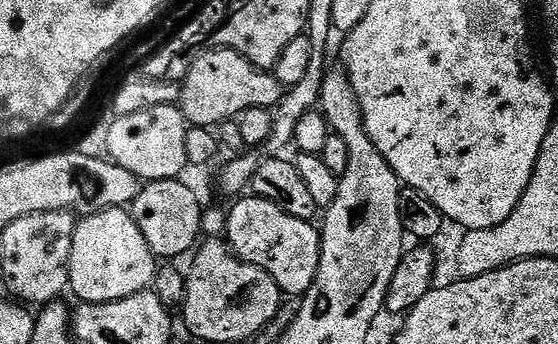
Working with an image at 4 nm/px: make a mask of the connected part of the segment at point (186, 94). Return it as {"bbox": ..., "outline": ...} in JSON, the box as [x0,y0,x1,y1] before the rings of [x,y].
{"bbox":[179,50,283,128],"outline":[[[212,50],[203,52],[191,72],[187,72],[180,83],[179,109],[190,126],[217,128],[223,122],[236,119],[245,110],[276,108],[281,102],[283,87],[276,73],[253,66],[234,50]]]}

